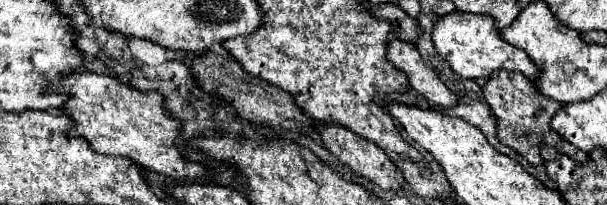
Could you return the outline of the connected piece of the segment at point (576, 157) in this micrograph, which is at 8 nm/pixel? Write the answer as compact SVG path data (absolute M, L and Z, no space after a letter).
M499 70L483 86L483 96L485 96L487 104L491 106L491 110L495 112L495 116L499 118L499 140L503 144L511 146L513 150L521 152L531 166L543 164L543 158L541 158L543 144L551 144L561 154L567 154L573 162L591 160L587 152L575 148L571 142L563 140L563 136L557 136L557 132L549 128L551 118L563 104L559 104L555 100L547 100L547 96L539 96L539 92L535 92L535 84L531 84L531 80L527 76L523 76L519 72Z

